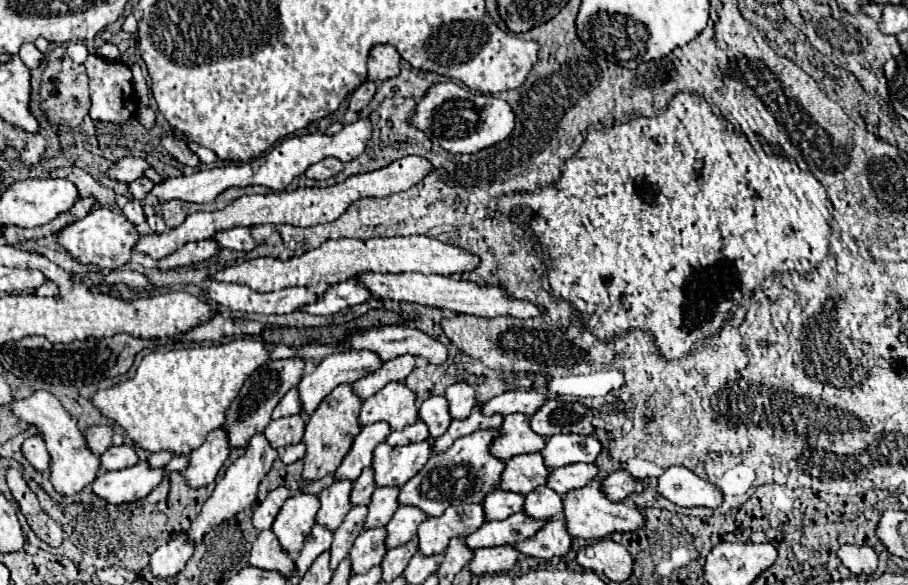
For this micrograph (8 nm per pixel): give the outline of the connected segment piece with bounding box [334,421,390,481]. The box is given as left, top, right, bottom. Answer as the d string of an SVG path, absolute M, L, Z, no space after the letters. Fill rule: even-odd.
M384 421L362 427L360 433L354 437L352 447L346 453L344 461L334 471L334 479L354 481L362 473L364 467L372 465L372 451L374 451L374 447L378 443L386 441L388 435L390 435L390 425L384 423Z

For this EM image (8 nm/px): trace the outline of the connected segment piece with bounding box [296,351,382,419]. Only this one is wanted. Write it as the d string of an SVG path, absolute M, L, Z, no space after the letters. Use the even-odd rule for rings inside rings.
M346 351L326 357L296 385L300 393L300 415L306 419L334 387L342 383L354 383L360 377L376 371L380 365L382 359L372 351Z

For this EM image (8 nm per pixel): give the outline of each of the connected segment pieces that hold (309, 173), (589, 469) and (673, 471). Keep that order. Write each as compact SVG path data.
M326 157L314 165L310 165L306 169L306 177L308 179L316 179L316 181L322 181L322 179L330 179L330 177L336 177L340 171L342 171L342 163L336 159L336 157Z
M588 463L564 465L564 467L552 469L552 477L548 477L546 487L550 487L552 491L564 495L570 489L580 489L580 487L588 485L594 475L596 475L594 465L588 465Z
M680 465L668 467L658 477L656 491L682 507L718 507L722 503L722 493L712 483Z

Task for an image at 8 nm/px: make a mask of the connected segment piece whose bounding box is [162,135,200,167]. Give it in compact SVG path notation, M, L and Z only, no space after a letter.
M172 135L164 137L164 139L162 139L162 145L164 145L164 147L170 151L170 155L172 155L174 159L178 159L180 163L190 165L190 167L198 167L198 165L200 165L200 159L186 147L186 143L178 141L176 137L172 137Z

